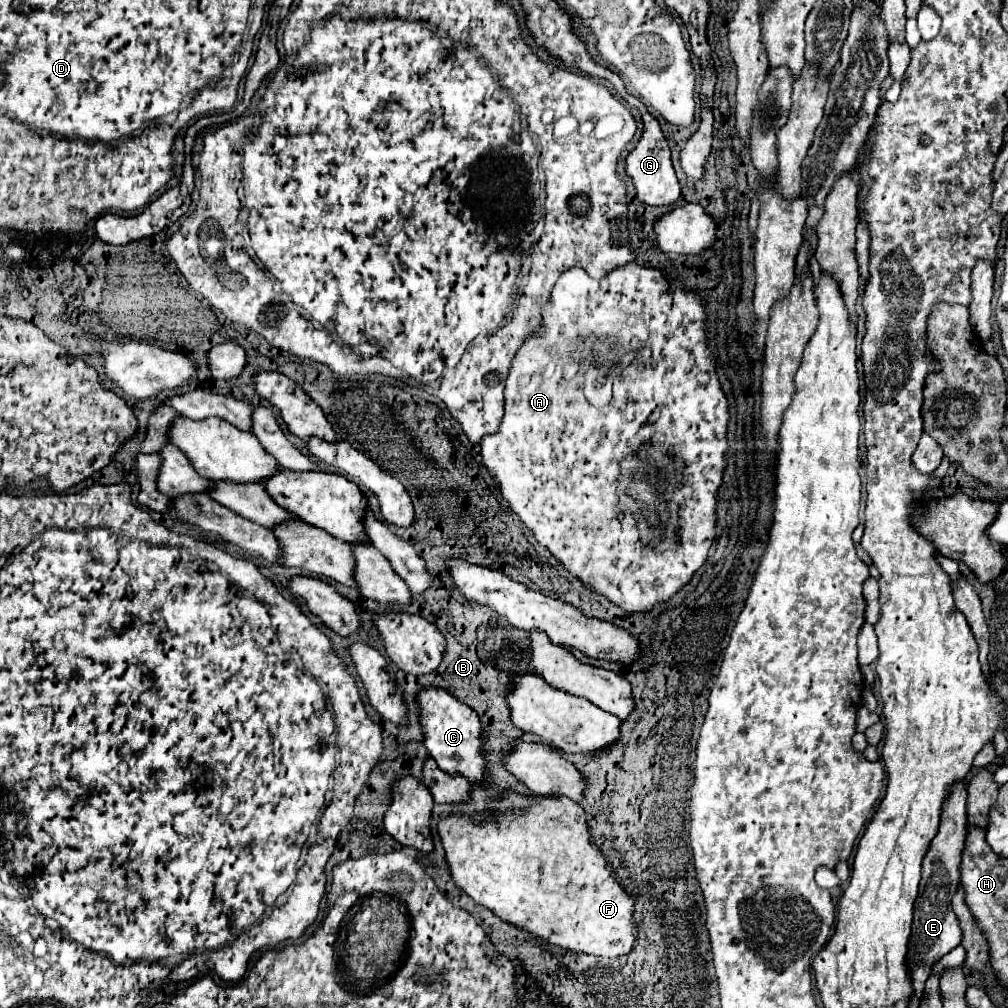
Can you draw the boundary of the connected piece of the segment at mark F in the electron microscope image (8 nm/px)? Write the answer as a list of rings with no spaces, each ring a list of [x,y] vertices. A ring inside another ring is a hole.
[[[503,791],[493,801],[493,811],[481,821],[461,815],[445,817],[439,827],[439,837],[445,849],[455,885],[475,903],[491,909],[499,919],[533,933],[547,943],[563,949],[619,957],[627,955],[635,943],[633,899],[623,891],[615,873],[607,867],[605,857],[591,843],[585,811],[569,797],[529,797],[515,791]]]

